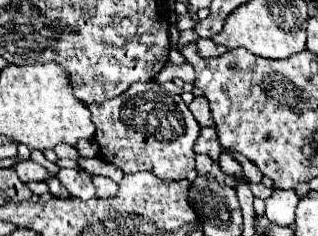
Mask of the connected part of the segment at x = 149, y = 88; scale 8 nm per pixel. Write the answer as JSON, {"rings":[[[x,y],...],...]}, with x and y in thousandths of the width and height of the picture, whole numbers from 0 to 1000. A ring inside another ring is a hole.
{"rings":[[[421,352],[365,419],[277,445],[302,530],[296,597],[314,623],[308,665],[403,733],[472,725],[516,767],[572,767],[616,708],[610,614],[629,530],[579,445],[566,403],[522,394],[503,352]]]}

